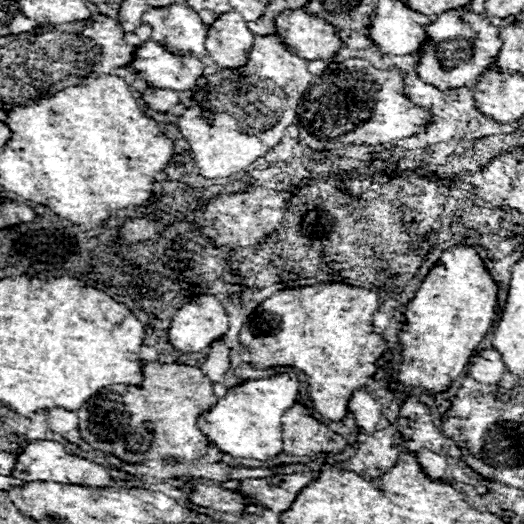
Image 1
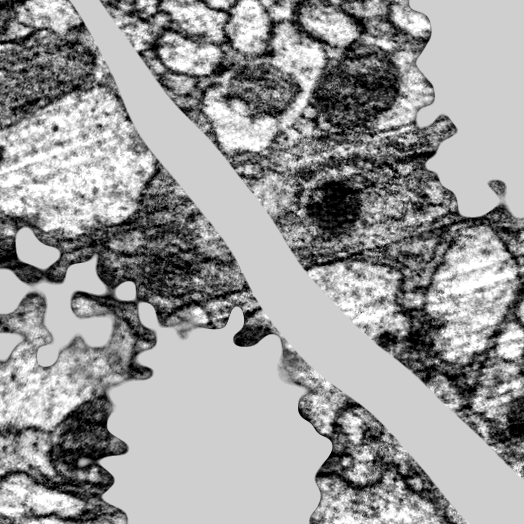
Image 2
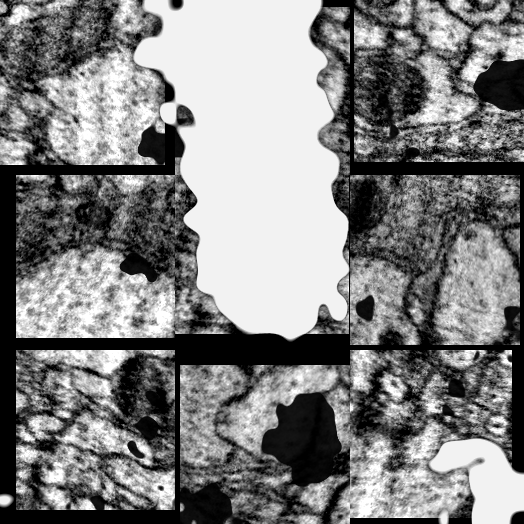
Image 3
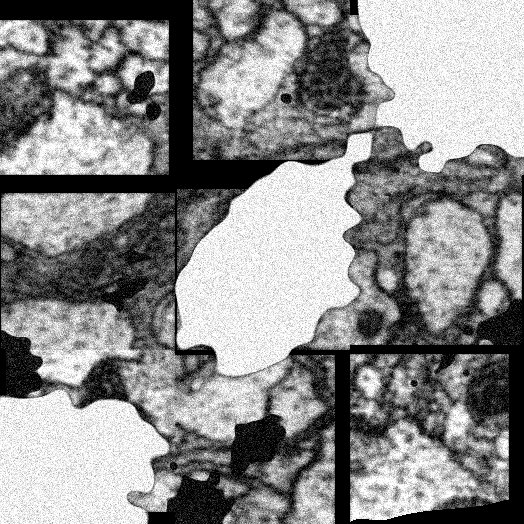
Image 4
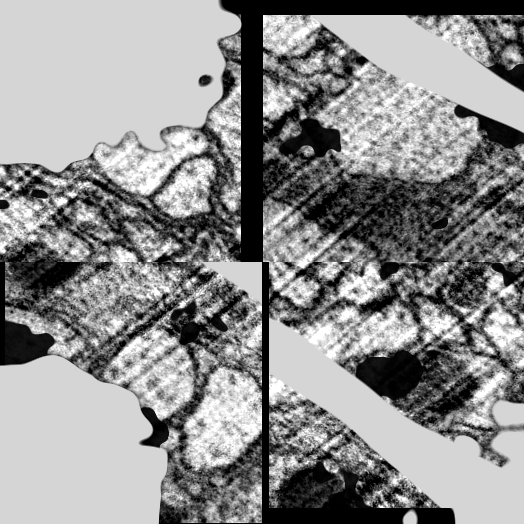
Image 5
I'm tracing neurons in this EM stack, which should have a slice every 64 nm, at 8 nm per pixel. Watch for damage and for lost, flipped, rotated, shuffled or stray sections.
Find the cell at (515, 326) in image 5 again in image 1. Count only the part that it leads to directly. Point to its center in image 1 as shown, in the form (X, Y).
(397, 30)

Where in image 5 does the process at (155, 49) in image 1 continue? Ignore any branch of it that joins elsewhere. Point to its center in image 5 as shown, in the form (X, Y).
(303, 291)

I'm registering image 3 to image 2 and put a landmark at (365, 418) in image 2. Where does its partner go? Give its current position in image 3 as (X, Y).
(402, 379)

